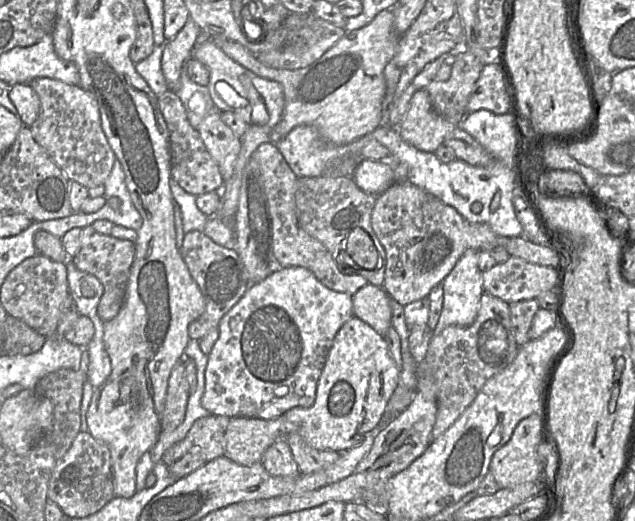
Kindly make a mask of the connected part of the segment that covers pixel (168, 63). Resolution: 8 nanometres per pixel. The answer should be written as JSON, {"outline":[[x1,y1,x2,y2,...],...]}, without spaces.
{"outline":[[189,19,176,36,163,45,162,72,168,89,176,92,185,62,191,57,202,31]]}

